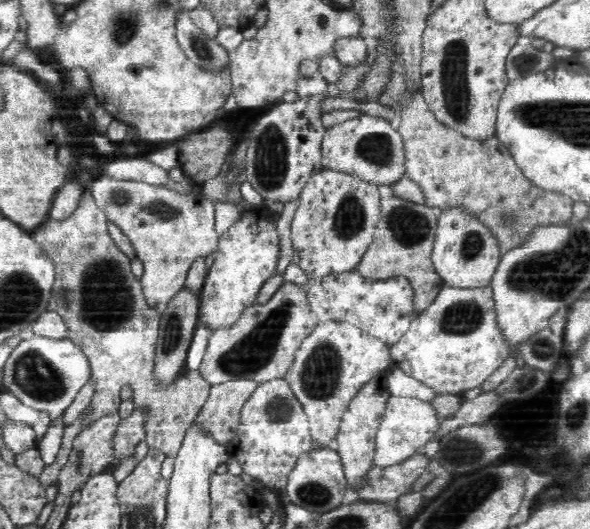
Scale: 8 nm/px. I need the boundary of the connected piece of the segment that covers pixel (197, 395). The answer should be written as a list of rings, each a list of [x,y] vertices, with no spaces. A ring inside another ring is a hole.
[[[88,189],[83,192],[83,197],[80,198],[80,203],[78,203],[78,207],[72,212],[72,215],[69,215],[66,219],[61,220],[50,220],[48,219],[44,222],[39,228],[32,231],[32,238],[36,240],[36,243],[39,243],[43,248],[46,254],[52,258],[52,262],[55,263],[56,270],[56,279],[55,285],[52,287],[51,293],[51,301],[47,305],[48,311],[55,311],[65,323],[65,326],[68,328],[68,339],[72,340],[72,343],[76,345],[76,347],[80,348],[82,352],[87,356],[88,362],[91,364],[92,376],[90,383],[95,384],[95,393],[90,399],[90,405],[88,405],[86,411],[82,413],[85,415],[85,419],[83,420],[83,427],[80,429],[86,429],[92,423],[98,421],[102,417],[118,412],[120,403],[122,399],[120,398],[120,391],[122,387],[128,385],[132,387],[134,392],[133,403],[136,408],[146,408],[150,410],[151,418],[147,419],[147,437],[146,442],[152,449],[160,450],[164,452],[167,456],[176,457],[178,455],[178,451],[180,451],[180,447],[182,447],[183,439],[185,437],[185,433],[187,429],[194,425],[196,417],[199,415],[199,412],[204,407],[207,402],[208,395],[211,394],[211,384],[208,383],[207,380],[203,379],[203,376],[199,373],[199,371],[191,371],[187,369],[187,371],[180,377],[178,382],[174,383],[172,386],[158,386],[158,382],[156,380],[156,376],[154,376],[155,369],[155,346],[156,341],[159,338],[159,329],[160,329],[160,313],[156,310],[153,310],[152,307],[148,305],[146,298],[143,294],[143,287],[140,283],[140,280],[132,273],[131,268],[131,259],[115,244],[115,240],[111,238],[111,234],[108,231],[108,218],[105,216],[103,211],[100,211],[100,208],[96,205],[95,199],[93,195],[88,192]]]

